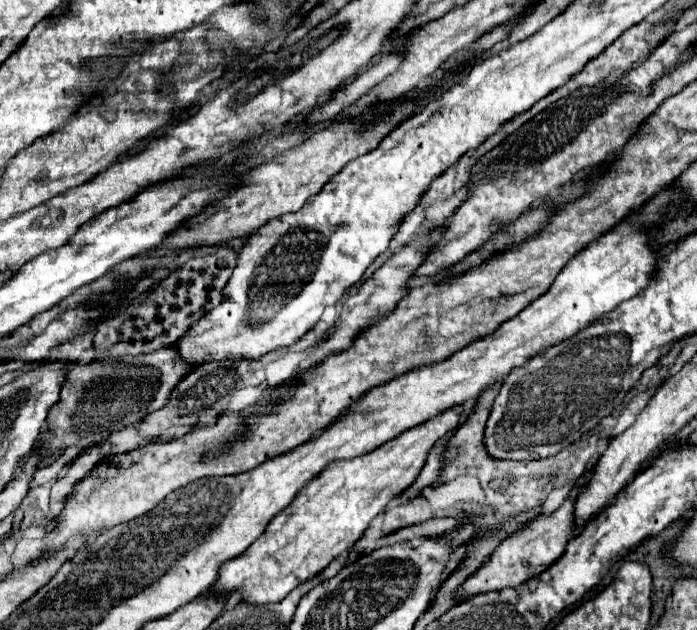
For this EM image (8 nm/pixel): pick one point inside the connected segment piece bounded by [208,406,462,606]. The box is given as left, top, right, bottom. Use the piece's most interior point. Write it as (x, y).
(330, 514)

